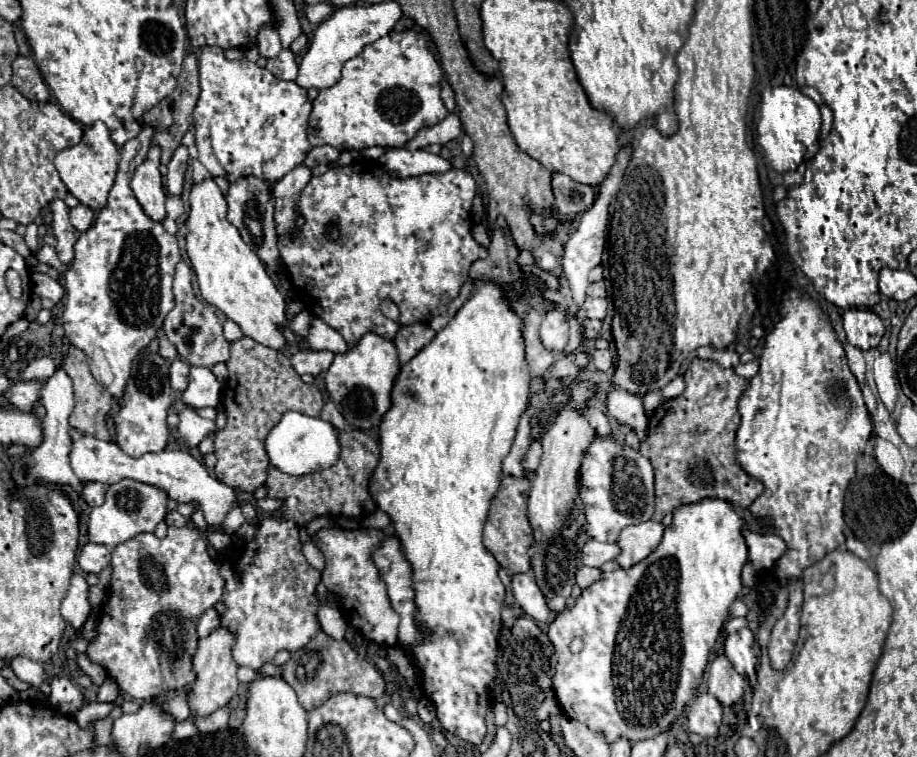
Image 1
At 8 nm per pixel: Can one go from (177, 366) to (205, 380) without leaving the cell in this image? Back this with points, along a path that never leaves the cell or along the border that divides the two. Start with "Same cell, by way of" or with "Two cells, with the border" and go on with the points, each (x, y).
Two cells, with the border (179, 394), (185, 391), (185, 389), (188, 387), (190, 367)

